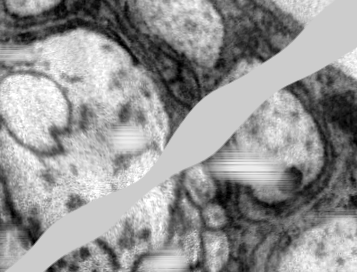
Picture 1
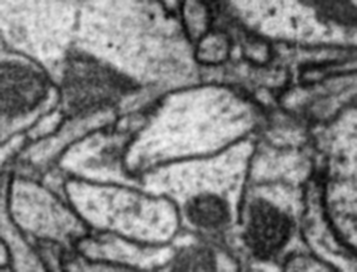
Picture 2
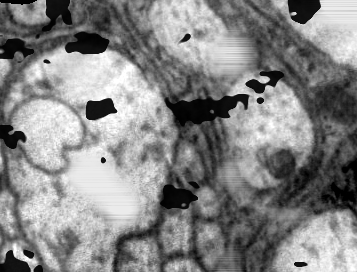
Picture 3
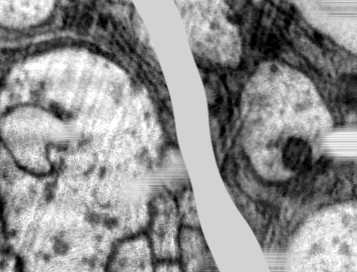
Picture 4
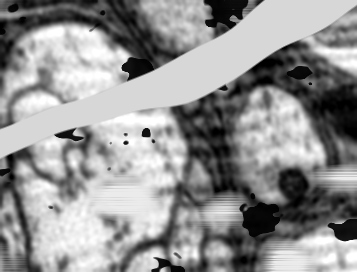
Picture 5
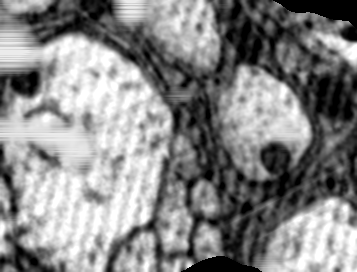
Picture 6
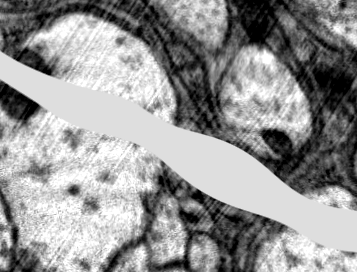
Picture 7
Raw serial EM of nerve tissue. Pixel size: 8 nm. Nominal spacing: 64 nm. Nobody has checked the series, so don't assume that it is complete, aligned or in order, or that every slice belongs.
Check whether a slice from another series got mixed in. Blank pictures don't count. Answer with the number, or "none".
2

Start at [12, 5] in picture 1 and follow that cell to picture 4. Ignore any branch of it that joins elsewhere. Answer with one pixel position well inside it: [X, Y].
[24, 1]

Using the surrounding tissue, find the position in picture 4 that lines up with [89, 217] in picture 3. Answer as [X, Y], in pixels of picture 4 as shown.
[78, 222]

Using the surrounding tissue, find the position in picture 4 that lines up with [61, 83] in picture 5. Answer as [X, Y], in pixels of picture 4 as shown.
[53, 102]

